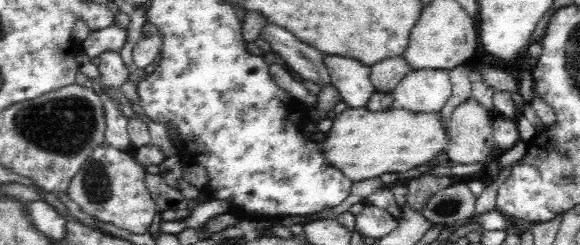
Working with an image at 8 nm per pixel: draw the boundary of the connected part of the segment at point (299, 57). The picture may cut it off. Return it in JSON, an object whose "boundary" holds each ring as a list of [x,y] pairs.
{"boundary":[[[266,25],[259,37],[268,41],[275,53],[298,73],[305,81],[313,81],[321,87],[331,85],[329,71],[325,64],[325,57],[314,47],[300,43],[290,31],[278,25]]]}

